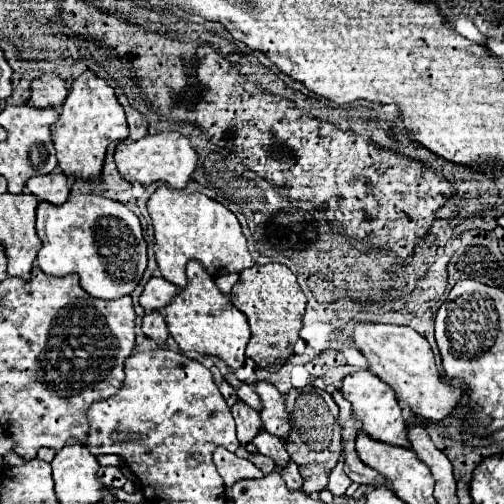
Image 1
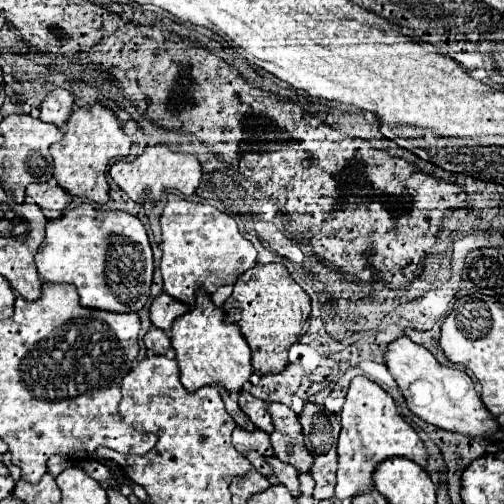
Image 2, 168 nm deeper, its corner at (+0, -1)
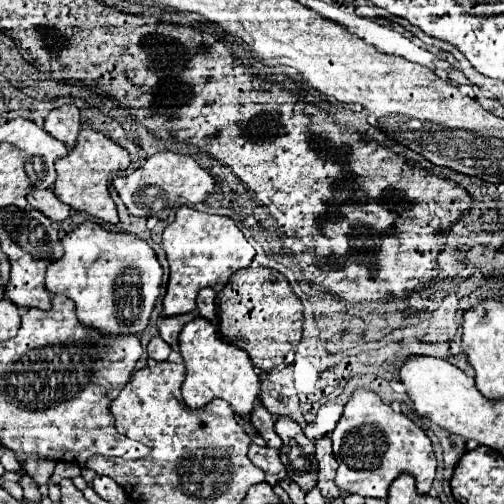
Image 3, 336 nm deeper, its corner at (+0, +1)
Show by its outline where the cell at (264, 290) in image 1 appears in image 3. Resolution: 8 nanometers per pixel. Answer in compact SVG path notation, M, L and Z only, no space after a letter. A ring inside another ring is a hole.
M261 266L237 270L229 278L229 284L217 294L217 300L221 334L243 348L259 370L269 372L277 368L303 336L303 302L297 298L287 278L277 270Z

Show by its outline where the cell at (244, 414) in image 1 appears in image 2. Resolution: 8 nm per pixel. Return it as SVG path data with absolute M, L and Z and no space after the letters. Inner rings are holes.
M237 426L237 430L233 432L233 446L257 468L259 474L263 474L265 478L269 478L273 474L271 466L261 460L261 458L273 456L269 434L261 432L259 428L253 430L253 432L247 432L247 430Z

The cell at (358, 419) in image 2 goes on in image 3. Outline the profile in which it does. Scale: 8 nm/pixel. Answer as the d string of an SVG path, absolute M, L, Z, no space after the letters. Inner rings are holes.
M355 388L349 402L345 404L345 410L343 410L343 416L337 424L337 428L331 434L331 440L333 440L333 454L339 462L337 478L335 478L335 484L339 486L339 490L349 492L349 494L359 494L359 496L387 498L387 488L389 488L391 480L397 478L399 474L407 472L407 474L415 476L419 494L429 492L431 482L435 478L435 466L437 466L437 460L435 460L435 454L433 454L433 448L431 448L431 440L427 438L427 434L415 422L411 422L405 414L395 412L373 390Z

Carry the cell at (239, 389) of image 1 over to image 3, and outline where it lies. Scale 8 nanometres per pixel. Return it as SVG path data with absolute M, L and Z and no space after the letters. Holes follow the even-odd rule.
M257 404L257 406L251 410L249 420L251 420L251 424L257 428L257 432L263 436L263 440L267 442L267 446L273 446L273 448L277 448L277 450L281 448L281 438L277 436L275 428L273 428L275 420L273 420L271 412L269 412L263 404Z

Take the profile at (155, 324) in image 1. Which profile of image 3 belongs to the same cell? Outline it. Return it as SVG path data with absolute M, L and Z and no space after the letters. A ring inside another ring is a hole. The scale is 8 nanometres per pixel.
M159 336L151 338L151 342L147 344L147 354L149 354L149 358L153 358L153 360L157 360L157 362L163 362L163 360L167 360L169 352L171 352L169 344L167 344L165 340L161 340Z

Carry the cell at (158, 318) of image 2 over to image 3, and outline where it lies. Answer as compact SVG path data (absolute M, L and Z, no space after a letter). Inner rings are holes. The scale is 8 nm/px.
M197 310L187 312L187 314L177 314L177 316L165 316L165 314L161 314L159 320L157 320L159 336L161 336L173 350L177 350L177 336L179 336L181 328L183 328L189 320L193 320L193 318L197 318L197 316L199 316Z

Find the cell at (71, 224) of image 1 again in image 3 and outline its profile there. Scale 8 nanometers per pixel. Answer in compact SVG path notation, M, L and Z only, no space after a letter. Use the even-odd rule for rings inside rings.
M91 220L75 226L59 244L65 252L47 266L47 290L69 296L85 326L109 334L141 334L163 284L163 270L153 248L133 232L113 232Z

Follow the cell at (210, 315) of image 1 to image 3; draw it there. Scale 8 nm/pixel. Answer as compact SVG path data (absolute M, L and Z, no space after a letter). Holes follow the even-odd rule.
M201 316L187 322L179 334L179 350L187 370L181 386L185 404L201 408L213 398L223 398L237 414L249 414L253 410L255 400L259 398L259 376L251 364L251 358L247 352L227 342L213 322Z

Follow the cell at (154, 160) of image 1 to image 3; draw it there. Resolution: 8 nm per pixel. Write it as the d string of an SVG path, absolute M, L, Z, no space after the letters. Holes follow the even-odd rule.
M157 152L151 158L147 158L137 170L131 174L115 176L113 180L115 190L119 192L123 204L129 208L131 214L147 218L147 216L157 216L165 220L173 210L175 204L181 202L205 202L207 196L213 192L215 180L207 170L203 170L189 154L175 154L175 152ZM165 196L165 198L161 198Z

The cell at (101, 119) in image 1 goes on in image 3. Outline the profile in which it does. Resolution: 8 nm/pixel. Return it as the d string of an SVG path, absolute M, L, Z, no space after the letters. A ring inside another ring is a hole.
M83 126L79 130L77 144L67 152L67 156L63 156L55 162L57 180L55 180L53 192L61 202L69 204L71 208L83 210L101 222L117 224L119 218L117 218L115 202L109 194L109 180L113 178L111 176L113 172L125 170L129 166L129 162L131 162L129 152L123 146L119 146L111 138L107 138L101 130L93 130L89 126Z

